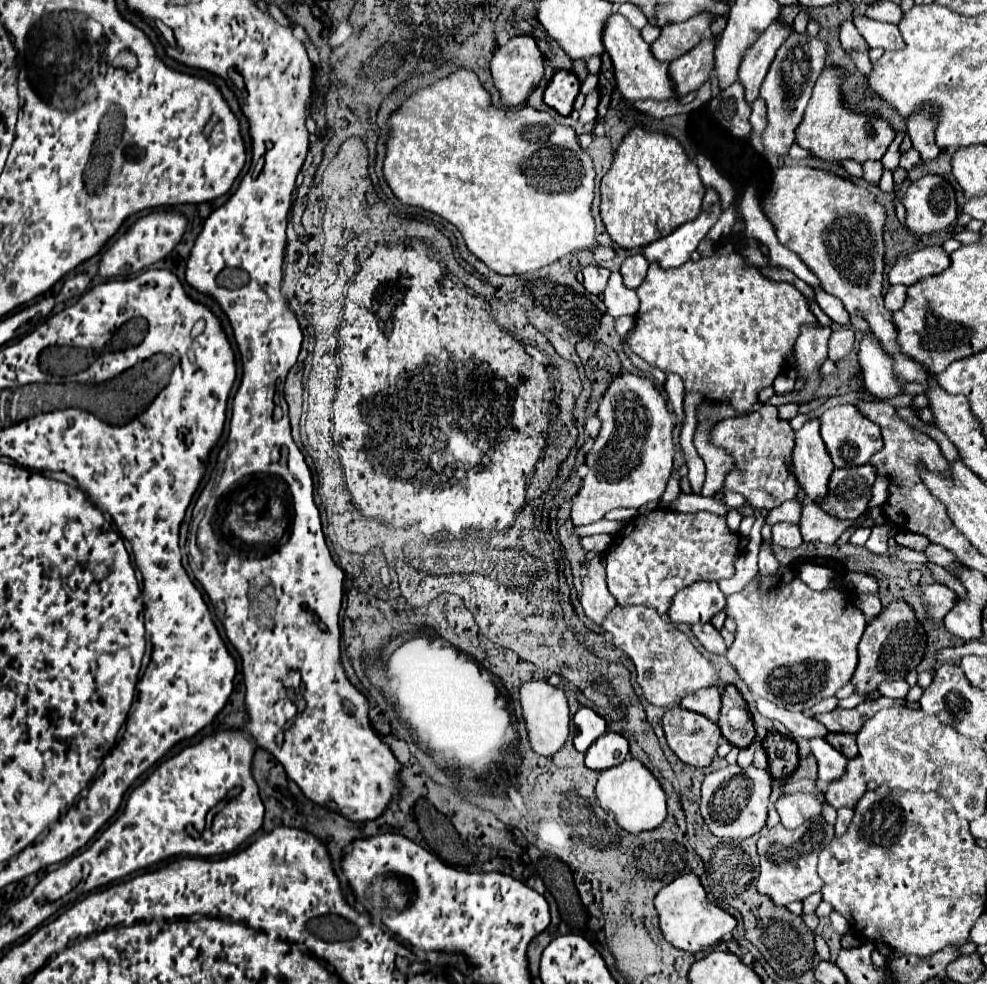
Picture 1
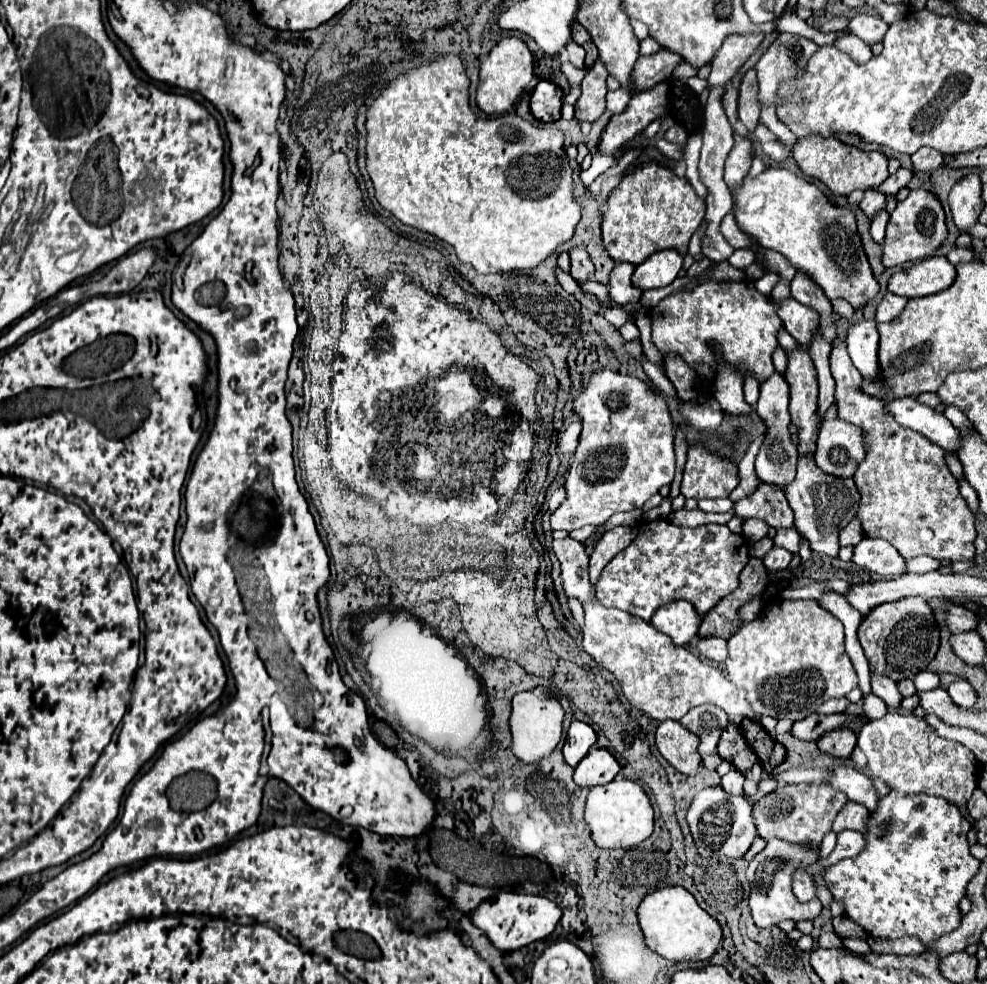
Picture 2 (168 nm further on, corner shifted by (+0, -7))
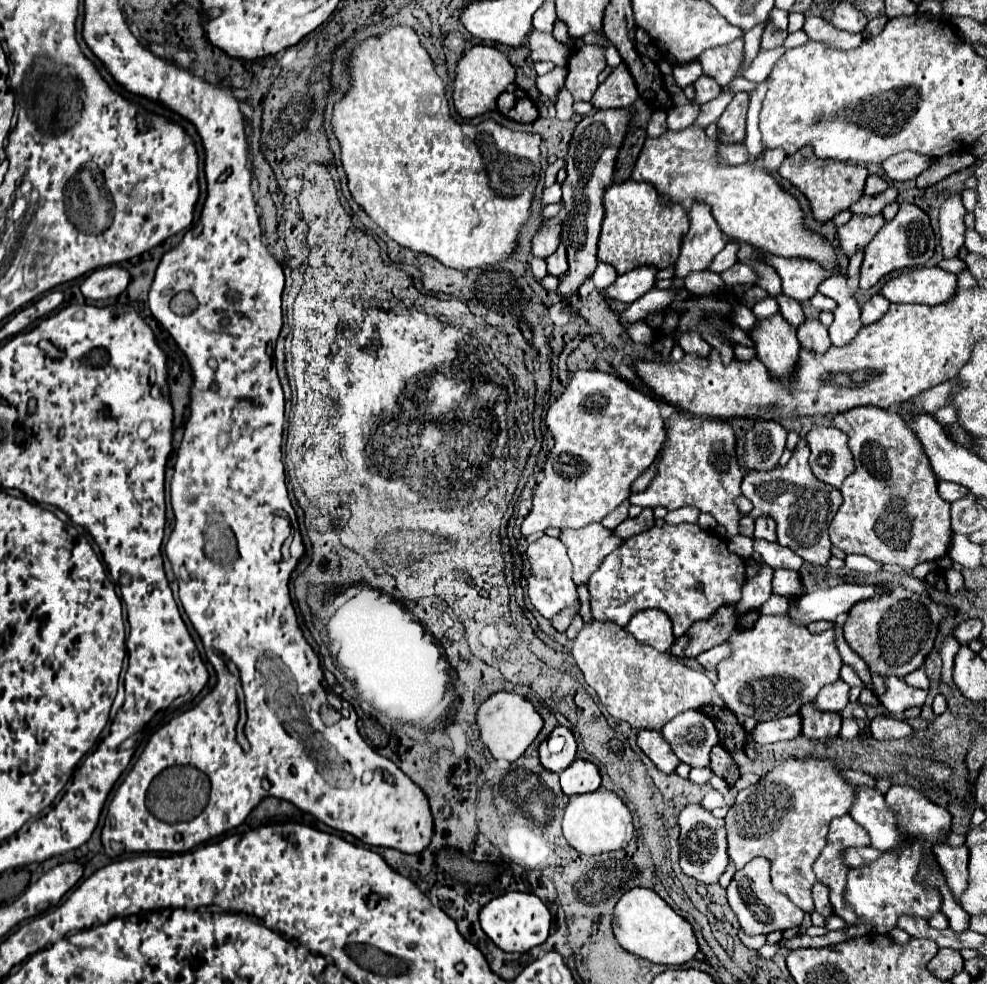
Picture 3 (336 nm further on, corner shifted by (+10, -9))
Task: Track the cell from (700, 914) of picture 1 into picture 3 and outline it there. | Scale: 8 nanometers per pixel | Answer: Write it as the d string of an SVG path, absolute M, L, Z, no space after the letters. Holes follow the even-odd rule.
M644 887L630 889L616 903L614 935L626 951L630 951L638 957L644 957L652 963L660 963L660 965L688 963L700 951L692 925L682 915L678 915L660 895L656 895L652 889L644 889Z

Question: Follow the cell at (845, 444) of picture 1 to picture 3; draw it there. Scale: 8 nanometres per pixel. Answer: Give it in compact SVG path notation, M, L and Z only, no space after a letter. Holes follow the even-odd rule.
M814 427L806 441L812 451L810 467L816 477L832 487L840 487L854 469L848 437L836 427Z

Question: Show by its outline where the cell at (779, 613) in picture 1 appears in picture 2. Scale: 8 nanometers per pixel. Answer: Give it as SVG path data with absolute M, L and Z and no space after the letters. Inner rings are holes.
M778 601L756 621L728 639L726 673L746 691L756 715L798 721L824 701L844 697L858 687L858 677L844 649L842 623L816 601Z

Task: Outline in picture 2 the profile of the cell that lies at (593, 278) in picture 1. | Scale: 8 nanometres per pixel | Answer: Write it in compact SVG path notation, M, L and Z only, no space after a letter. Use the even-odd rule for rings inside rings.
M572 247L570 249L570 275L576 281L586 281L590 273L594 273L594 265L592 265L586 249L584 247Z

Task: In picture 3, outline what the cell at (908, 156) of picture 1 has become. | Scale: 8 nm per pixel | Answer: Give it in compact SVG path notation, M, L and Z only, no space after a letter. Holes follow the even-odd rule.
M888 187L886 191L882 191L878 195L862 195L862 199L856 201L850 209L856 215L858 213L862 213L862 215L876 215L876 213L880 213L884 209L886 203L892 203L896 199L896 195L898 195L896 187Z

